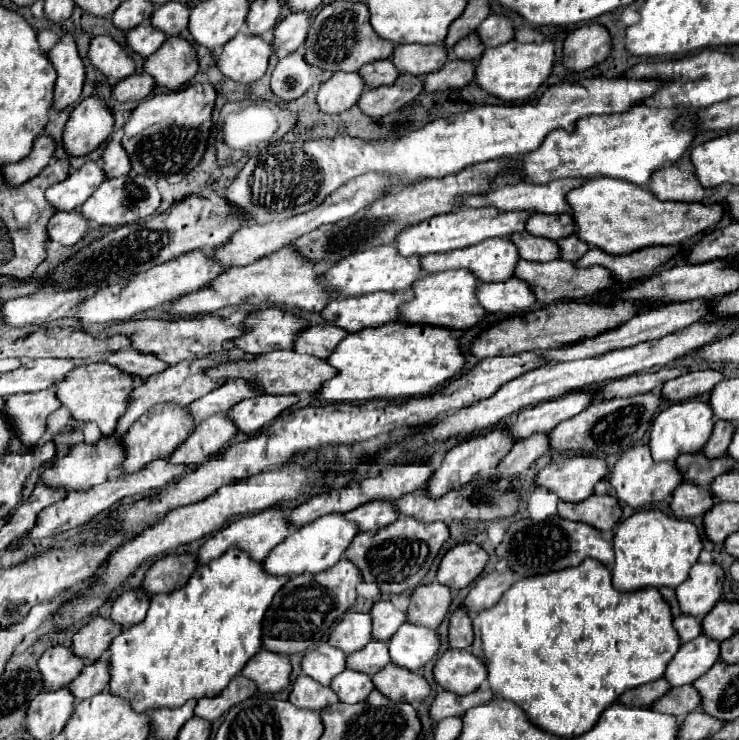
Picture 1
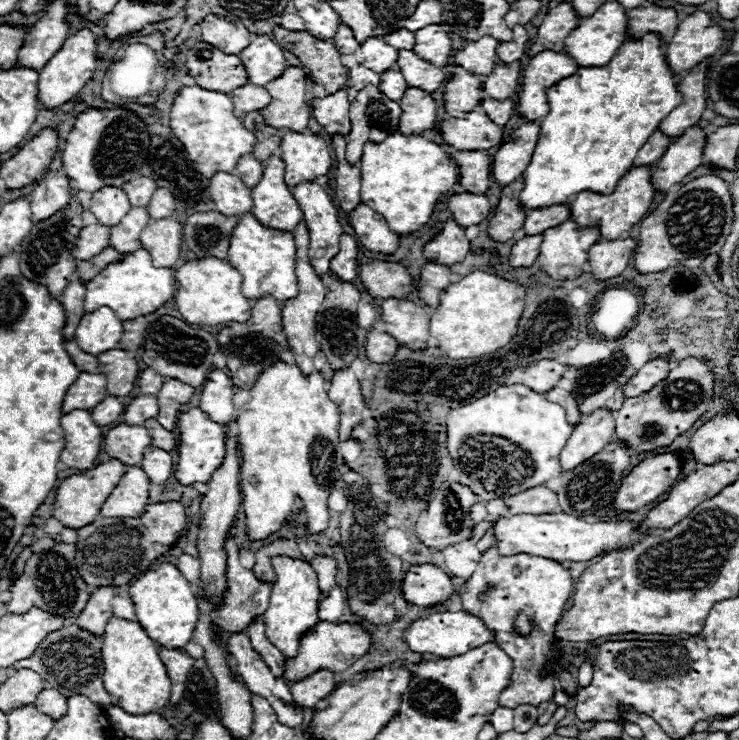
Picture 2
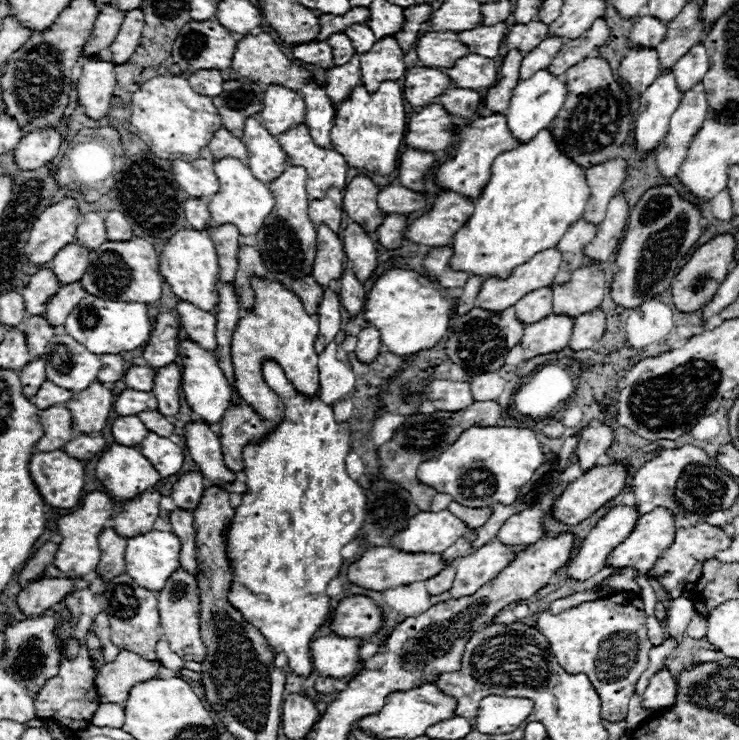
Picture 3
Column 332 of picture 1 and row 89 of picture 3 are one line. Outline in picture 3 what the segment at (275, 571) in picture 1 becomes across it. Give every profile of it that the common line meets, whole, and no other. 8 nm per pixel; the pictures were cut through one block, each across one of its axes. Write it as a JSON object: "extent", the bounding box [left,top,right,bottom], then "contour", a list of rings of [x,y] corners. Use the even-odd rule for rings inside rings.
{"extent":[504,70,566,144],"contour":[[[540,70],[536,72],[536,76],[518,82],[518,86],[512,90],[512,98],[510,98],[510,106],[504,112],[506,116],[506,124],[508,130],[514,138],[518,138],[520,144],[526,144],[528,140],[532,140],[540,130],[548,128],[548,124],[556,118],[556,114],[560,112],[562,104],[566,100],[566,88],[564,84],[552,76],[548,70]]]}

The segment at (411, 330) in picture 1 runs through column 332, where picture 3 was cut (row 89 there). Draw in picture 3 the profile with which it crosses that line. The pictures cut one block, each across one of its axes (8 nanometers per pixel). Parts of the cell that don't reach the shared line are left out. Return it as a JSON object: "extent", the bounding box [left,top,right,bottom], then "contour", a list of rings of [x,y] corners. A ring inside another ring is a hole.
{"extent":[330,80,406,176],"contour":[[[386,80],[374,94],[370,94],[364,84],[358,84],[342,102],[336,104],[336,122],[330,130],[330,140],[352,168],[364,168],[388,176],[396,170],[398,148],[404,132],[406,112],[402,88],[396,82]]]}

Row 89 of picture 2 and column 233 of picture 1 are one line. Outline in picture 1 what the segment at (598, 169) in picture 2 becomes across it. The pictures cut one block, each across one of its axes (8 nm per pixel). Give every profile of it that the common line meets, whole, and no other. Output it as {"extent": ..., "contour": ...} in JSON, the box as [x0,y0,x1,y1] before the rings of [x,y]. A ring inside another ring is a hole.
{"extent":[106,550,288,714],"contour":[[[228,550],[224,556],[212,560],[210,564],[196,568],[186,586],[170,594],[152,596],[148,614],[142,624],[122,630],[120,636],[112,640],[106,650],[110,666],[108,692],[128,700],[132,710],[138,714],[164,706],[180,708],[188,700],[214,698],[262,648],[264,612],[286,580],[288,578],[266,574],[260,562],[250,560],[248,554],[240,550]]]}

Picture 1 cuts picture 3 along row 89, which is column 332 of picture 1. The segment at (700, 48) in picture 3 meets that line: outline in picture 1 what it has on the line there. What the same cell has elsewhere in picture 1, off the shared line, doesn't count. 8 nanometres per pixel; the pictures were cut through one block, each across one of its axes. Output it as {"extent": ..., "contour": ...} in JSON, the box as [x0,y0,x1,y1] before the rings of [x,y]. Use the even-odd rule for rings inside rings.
{"extent":[330,670,374,704],"contour":[[[344,670],[344,672],[340,672],[340,676],[336,676],[332,680],[330,688],[336,692],[340,702],[356,704],[356,702],[366,700],[366,696],[374,688],[374,684],[372,684],[372,678],[368,674],[354,672],[354,670]]]}

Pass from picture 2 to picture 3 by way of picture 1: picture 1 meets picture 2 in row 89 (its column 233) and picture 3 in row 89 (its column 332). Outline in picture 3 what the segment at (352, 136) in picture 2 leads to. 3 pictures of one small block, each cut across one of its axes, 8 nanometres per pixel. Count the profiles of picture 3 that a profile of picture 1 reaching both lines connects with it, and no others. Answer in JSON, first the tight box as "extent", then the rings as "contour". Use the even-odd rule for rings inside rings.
{"extent":[360,36,406,92],"contour":[[[384,36],[376,40],[372,50],[360,54],[362,64],[362,84],[368,92],[376,92],[380,82],[398,80],[406,74],[404,52],[396,44],[394,36]]]}

